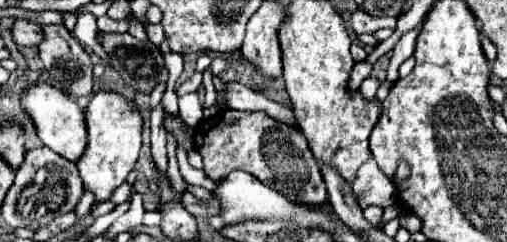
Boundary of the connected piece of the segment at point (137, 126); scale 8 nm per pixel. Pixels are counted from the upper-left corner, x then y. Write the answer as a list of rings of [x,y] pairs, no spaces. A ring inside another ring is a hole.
[[[99,91],[87,105],[87,131],[89,143],[85,153],[77,161],[79,177],[83,181],[83,189],[95,195],[95,203],[109,201],[113,191],[127,181],[127,175],[133,171],[139,149],[141,149],[141,115],[133,105],[127,101],[125,95],[113,91]]]

